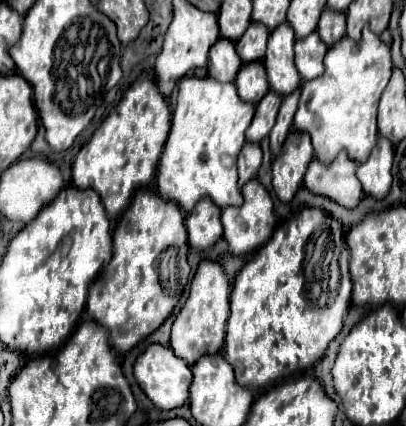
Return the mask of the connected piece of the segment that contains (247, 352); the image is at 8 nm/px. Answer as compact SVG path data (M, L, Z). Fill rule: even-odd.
M302 209L282 221L270 241L252 255L238 271L230 297L230 319L226 329L226 359L234 367L236 381L244 387L260 389L276 379L310 369L326 351L328 343L340 333L344 315L350 307L352 279L348 273L348 247L340 221L322 209Z

